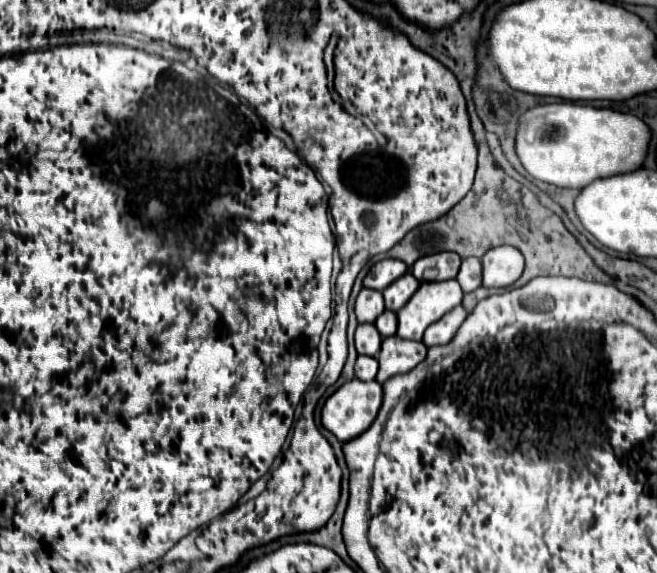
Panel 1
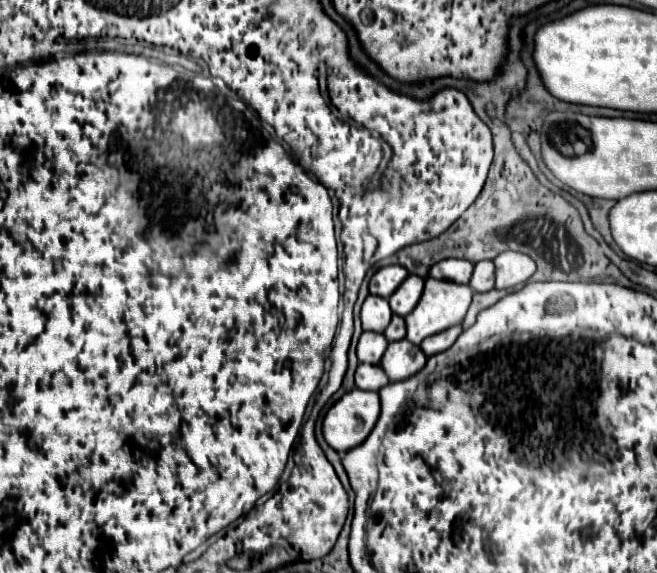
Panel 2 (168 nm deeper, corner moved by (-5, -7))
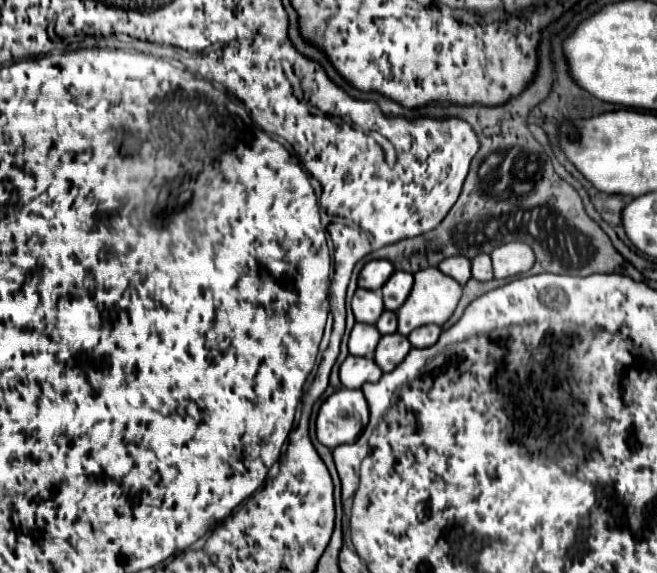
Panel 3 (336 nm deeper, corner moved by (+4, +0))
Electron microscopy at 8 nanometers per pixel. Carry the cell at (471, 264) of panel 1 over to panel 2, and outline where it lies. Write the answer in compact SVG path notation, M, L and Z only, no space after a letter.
M490 260L478 262L474 266L474 272L472 272L472 278L470 278L468 286L474 292L488 292L488 290L492 290L494 288L494 264Z

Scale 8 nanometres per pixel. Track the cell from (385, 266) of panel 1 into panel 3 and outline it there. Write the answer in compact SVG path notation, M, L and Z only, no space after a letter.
M385 259L369 261L359 273L359 287L379 291L385 285L385 281L391 277L391 273L393 273L393 265L389 261Z

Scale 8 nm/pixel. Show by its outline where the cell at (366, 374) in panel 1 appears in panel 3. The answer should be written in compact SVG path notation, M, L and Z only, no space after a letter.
M349 355L339 371L341 383L347 389L361 389L365 383L375 383L381 377L381 369L369 357L353 357Z

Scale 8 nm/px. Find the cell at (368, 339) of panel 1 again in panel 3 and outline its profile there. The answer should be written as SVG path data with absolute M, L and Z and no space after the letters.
M355 323L351 337L349 337L349 353L357 357L373 357L379 337L381 333L375 329L375 325Z

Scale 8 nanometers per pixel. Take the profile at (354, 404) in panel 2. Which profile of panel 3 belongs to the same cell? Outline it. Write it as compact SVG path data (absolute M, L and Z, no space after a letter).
M339 389L319 409L317 439L335 449L343 443L355 443L369 421L369 407L361 389Z

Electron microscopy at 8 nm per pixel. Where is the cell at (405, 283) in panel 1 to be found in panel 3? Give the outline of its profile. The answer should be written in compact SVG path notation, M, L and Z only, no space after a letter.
M395 271L389 281L383 285L383 301L385 301L385 309L389 311L397 311L405 299L409 297L409 291L413 287L413 275L411 273L399 273Z

